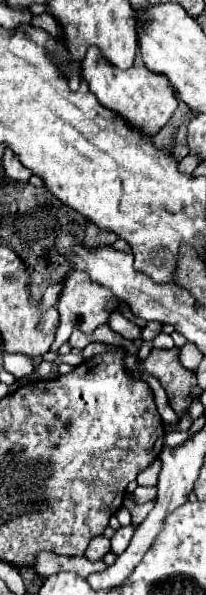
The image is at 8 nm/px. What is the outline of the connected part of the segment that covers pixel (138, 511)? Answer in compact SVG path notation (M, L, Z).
M126 497L126 499L124 499L124 505L126 505L126 507L130 509L130 513L132 513L132 523L138 525L138 523L152 511L154 501L148 501L148 503L144 503L144 505L136 505L136 503L132 503L130 497Z

